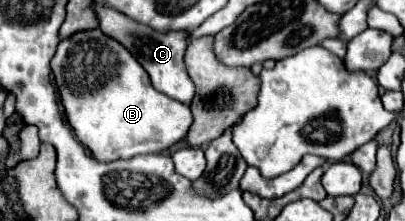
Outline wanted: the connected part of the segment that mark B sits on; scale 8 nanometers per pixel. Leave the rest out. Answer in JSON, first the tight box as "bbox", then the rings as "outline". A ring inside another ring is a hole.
{"bbox":[51,29,193,161],"outline":[[[101,29],[73,33],[69,39],[63,39],[57,45],[51,67],[63,113],[75,137],[97,161],[161,153],[185,139],[193,123],[189,107],[153,89],[141,63]]]}

